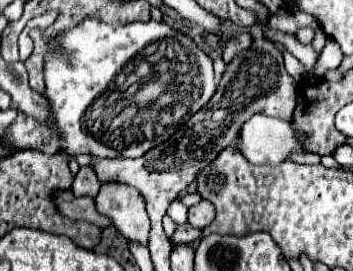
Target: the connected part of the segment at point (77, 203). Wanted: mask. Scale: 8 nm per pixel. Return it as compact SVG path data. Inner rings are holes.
M61 191L55 195L55 203L57 203L57 209L61 211L61 215L73 219L73 221L89 221L101 229L109 227L111 221L107 217L103 217L101 213L97 213L95 209L95 201L91 197L83 197L83 199L77 199L71 191Z

